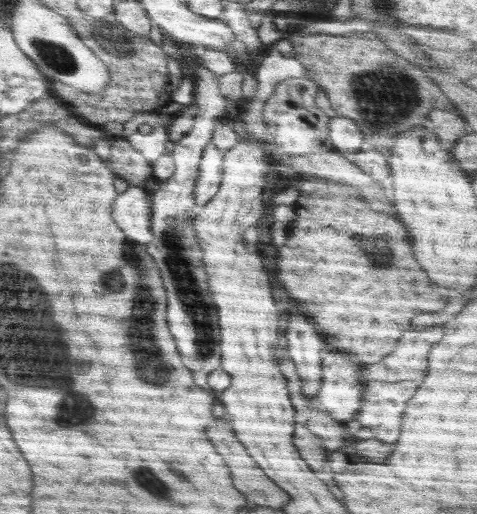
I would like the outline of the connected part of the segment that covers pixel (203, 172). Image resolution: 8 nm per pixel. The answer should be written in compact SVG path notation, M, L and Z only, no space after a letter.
M208 142L208 147L204 148L204 153L201 155L201 161L197 173L196 185L194 188L194 197L198 205L208 203L216 191L218 185L222 183L224 158L220 149L214 147L214 143Z

